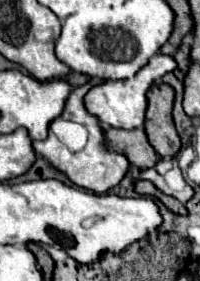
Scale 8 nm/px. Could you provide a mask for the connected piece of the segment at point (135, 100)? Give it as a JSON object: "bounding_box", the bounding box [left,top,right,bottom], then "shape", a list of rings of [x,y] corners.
{"bounding_box":[85,55,175,129],"shape":[[[155,55],[149,59],[149,63],[145,67],[141,67],[135,77],[125,79],[125,81],[103,81],[95,87],[89,89],[89,93],[85,95],[85,109],[97,117],[103,125],[109,127],[117,127],[117,129],[135,129],[135,127],[143,127],[143,119],[145,119],[145,105],[147,105],[147,89],[151,87],[153,81],[161,79],[165,73],[175,69],[175,61],[169,55]]]}

